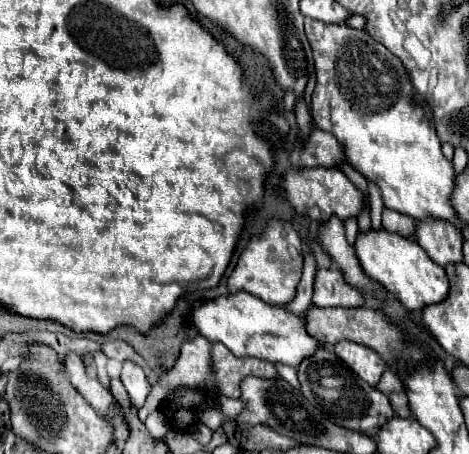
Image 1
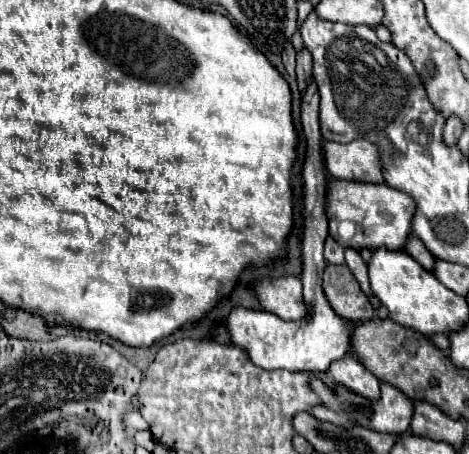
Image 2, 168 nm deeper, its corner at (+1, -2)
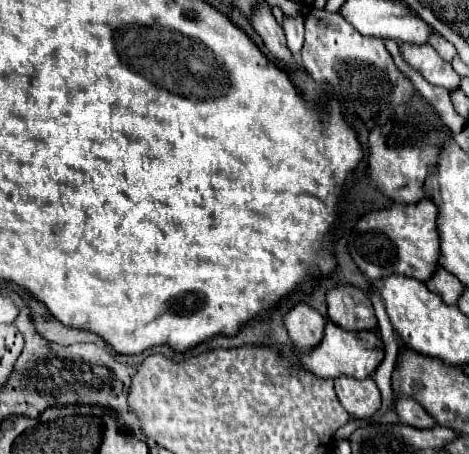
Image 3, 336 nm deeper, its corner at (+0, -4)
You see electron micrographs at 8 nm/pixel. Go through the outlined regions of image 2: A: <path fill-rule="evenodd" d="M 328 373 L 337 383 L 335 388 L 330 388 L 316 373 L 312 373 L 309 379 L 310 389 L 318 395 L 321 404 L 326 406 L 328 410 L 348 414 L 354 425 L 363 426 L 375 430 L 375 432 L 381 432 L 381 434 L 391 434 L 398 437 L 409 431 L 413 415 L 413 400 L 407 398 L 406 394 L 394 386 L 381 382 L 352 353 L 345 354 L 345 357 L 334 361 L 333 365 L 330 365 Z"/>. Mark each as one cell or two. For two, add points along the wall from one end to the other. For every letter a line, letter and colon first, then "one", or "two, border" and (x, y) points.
A: two, border (381, 382), (379, 384), (379, 395), (373, 400), (346, 388), (342, 384), (337, 385)

